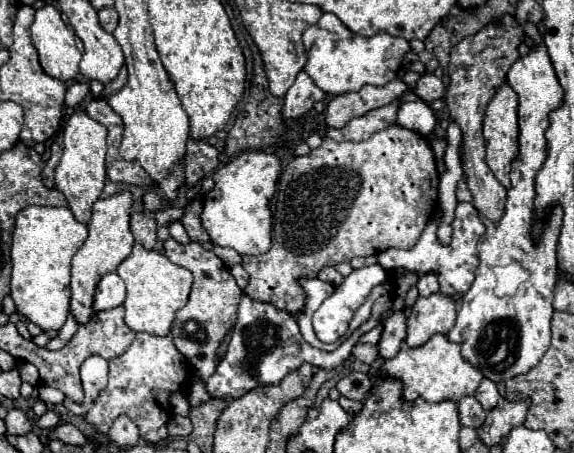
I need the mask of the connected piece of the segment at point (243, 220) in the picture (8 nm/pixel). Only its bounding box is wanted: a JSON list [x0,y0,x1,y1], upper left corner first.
[201,152,281,254]

